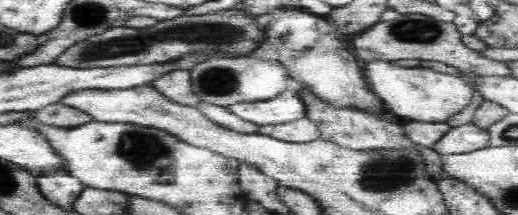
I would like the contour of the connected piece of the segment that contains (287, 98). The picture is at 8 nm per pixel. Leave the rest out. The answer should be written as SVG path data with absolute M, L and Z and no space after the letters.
M286 90L280 95L271 100L241 102L222 108L260 126L283 124L306 117L305 108L293 91Z

